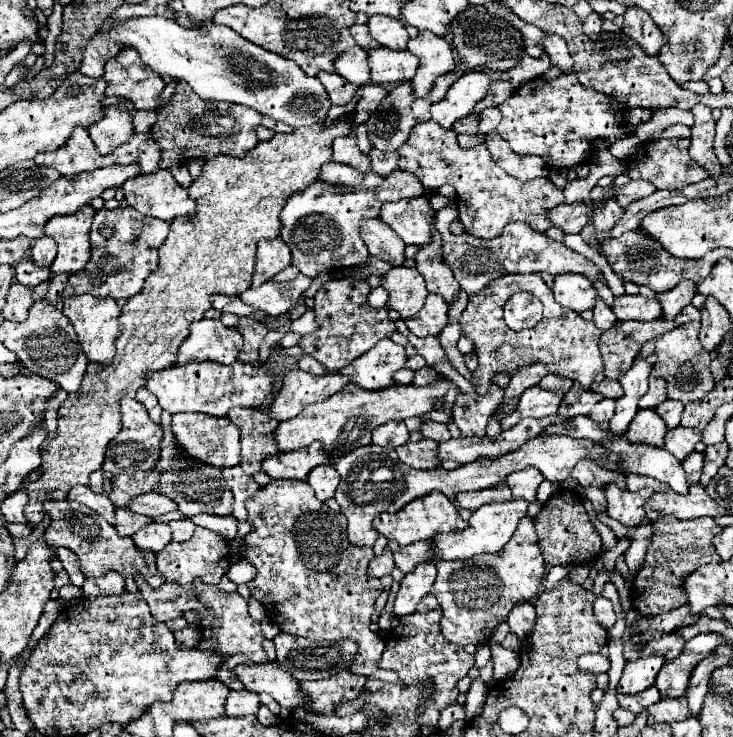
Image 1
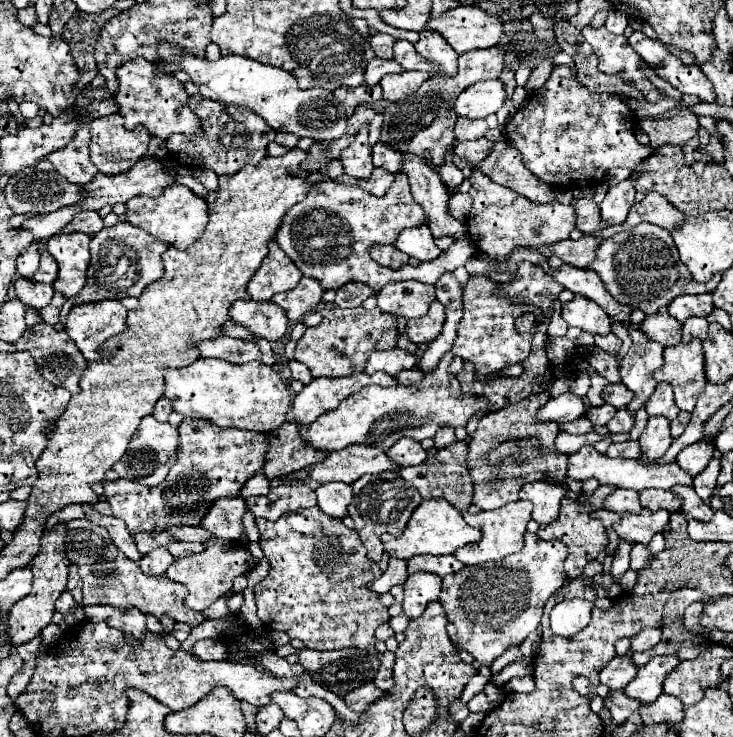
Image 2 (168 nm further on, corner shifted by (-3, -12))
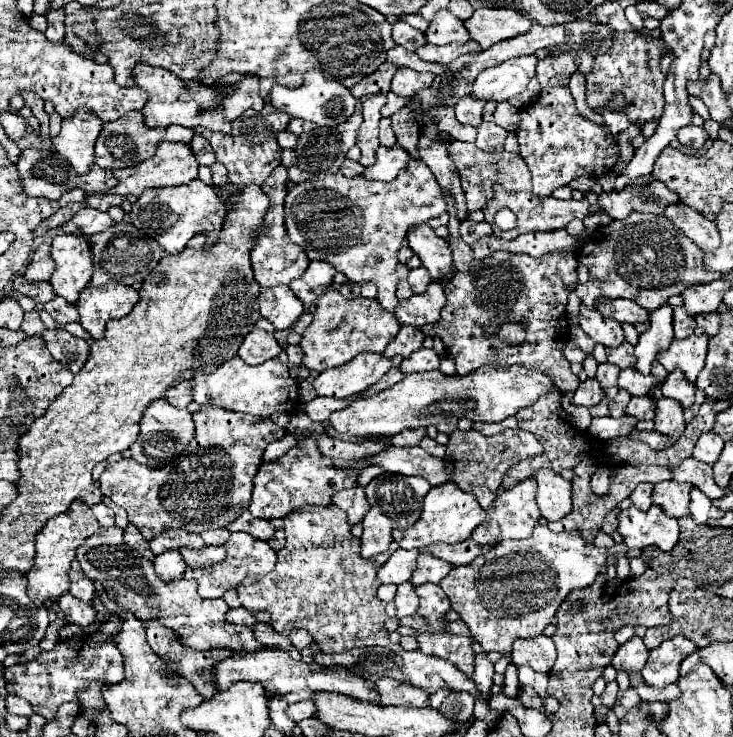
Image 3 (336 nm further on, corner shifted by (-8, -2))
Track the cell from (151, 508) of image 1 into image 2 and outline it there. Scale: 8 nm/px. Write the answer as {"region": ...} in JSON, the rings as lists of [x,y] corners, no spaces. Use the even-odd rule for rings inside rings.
{"region":[[[168,526],[166,532],[172,534],[176,540],[184,540],[184,542],[200,542],[200,544],[204,544],[208,538],[212,538],[210,532],[200,528],[200,526]]]}

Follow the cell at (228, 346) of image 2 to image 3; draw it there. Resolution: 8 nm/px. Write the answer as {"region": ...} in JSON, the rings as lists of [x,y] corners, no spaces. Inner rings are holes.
{"region":[[[255,328],[249,336],[245,336],[245,342],[241,344],[239,356],[247,364],[261,364],[265,360],[271,360],[271,358],[279,356],[281,350],[283,348],[277,344],[273,334],[267,334],[265,330]]]}

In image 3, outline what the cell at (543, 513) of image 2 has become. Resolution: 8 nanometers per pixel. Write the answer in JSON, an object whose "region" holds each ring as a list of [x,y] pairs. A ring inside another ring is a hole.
{"region":[[[539,470],[535,474],[537,480],[537,504],[541,508],[543,518],[561,520],[571,512],[571,482],[561,478],[561,474],[553,470]]]}

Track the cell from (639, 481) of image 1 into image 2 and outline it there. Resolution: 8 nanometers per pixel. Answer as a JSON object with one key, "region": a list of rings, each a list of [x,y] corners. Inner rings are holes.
{"region":[[[644,490],[638,492],[640,494],[640,504],[648,510],[668,510],[668,512],[676,512],[682,504],[680,504],[680,496],[676,496],[672,490]]]}

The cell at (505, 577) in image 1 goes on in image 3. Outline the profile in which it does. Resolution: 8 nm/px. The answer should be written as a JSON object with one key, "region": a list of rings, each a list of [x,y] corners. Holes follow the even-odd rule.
{"region":[[[537,524],[531,538],[501,540],[471,564],[453,568],[439,586],[485,652],[509,654],[517,638],[543,634],[567,594],[591,586],[605,570],[607,558],[609,550],[583,542],[577,530],[557,534]]]}

